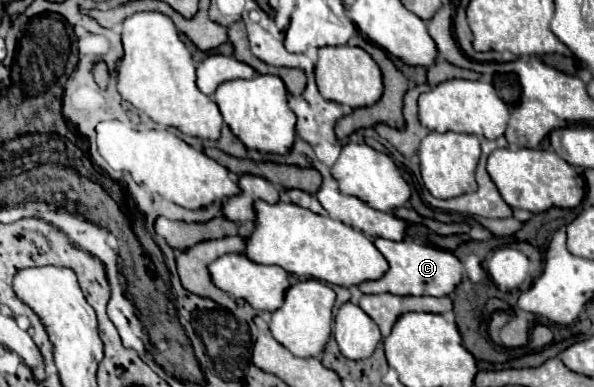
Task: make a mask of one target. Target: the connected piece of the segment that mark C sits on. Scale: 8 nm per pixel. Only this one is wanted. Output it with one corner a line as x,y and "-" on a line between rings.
375,238
377,250
385,256
389,262
389,272
375,280
375,282
363,282
359,290
363,294
397,294
397,296
451,296
455,292
455,286
461,282
463,264
459,258
447,250
439,250
435,246
417,246
415,242
391,242
385,238

